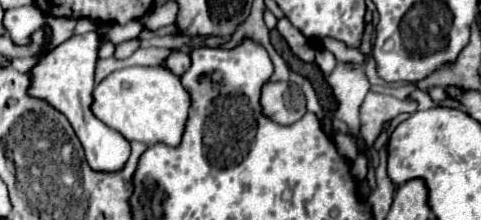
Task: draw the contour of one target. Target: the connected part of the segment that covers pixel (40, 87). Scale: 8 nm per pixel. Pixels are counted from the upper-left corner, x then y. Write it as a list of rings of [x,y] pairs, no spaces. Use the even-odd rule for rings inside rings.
[[[86,33],[86,35],[72,35],[70,39],[66,39],[64,43],[60,43],[58,47],[48,49],[48,41],[42,45],[42,51],[36,55],[36,65],[28,71],[30,77],[30,85],[28,85],[28,95],[34,99],[42,99],[48,105],[52,105],[54,109],[62,111],[66,115],[66,119],[70,121],[70,125],[74,127],[84,151],[86,151],[86,159],[88,165],[96,171],[110,171],[110,169],[122,169],[122,165],[126,163],[128,155],[130,155],[130,143],[116,133],[114,129],[106,127],[102,121],[98,121],[92,111],[90,111],[90,103],[92,103],[92,89],[94,89],[94,67],[96,67],[96,51],[98,51],[98,43],[102,43],[102,39],[98,41],[96,33]]]

